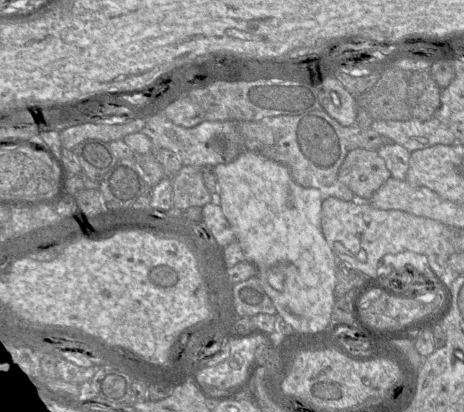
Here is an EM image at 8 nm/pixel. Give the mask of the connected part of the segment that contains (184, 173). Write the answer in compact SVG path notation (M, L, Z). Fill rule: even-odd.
M183 166L172 177L174 206L185 210L191 206L203 207L213 201L213 196L208 190L204 178L203 168L197 166Z

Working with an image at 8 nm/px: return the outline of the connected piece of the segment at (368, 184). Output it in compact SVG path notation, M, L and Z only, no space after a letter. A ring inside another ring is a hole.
M361 148L350 151L339 169L339 180L359 201L369 201L390 177L391 172L378 152Z

